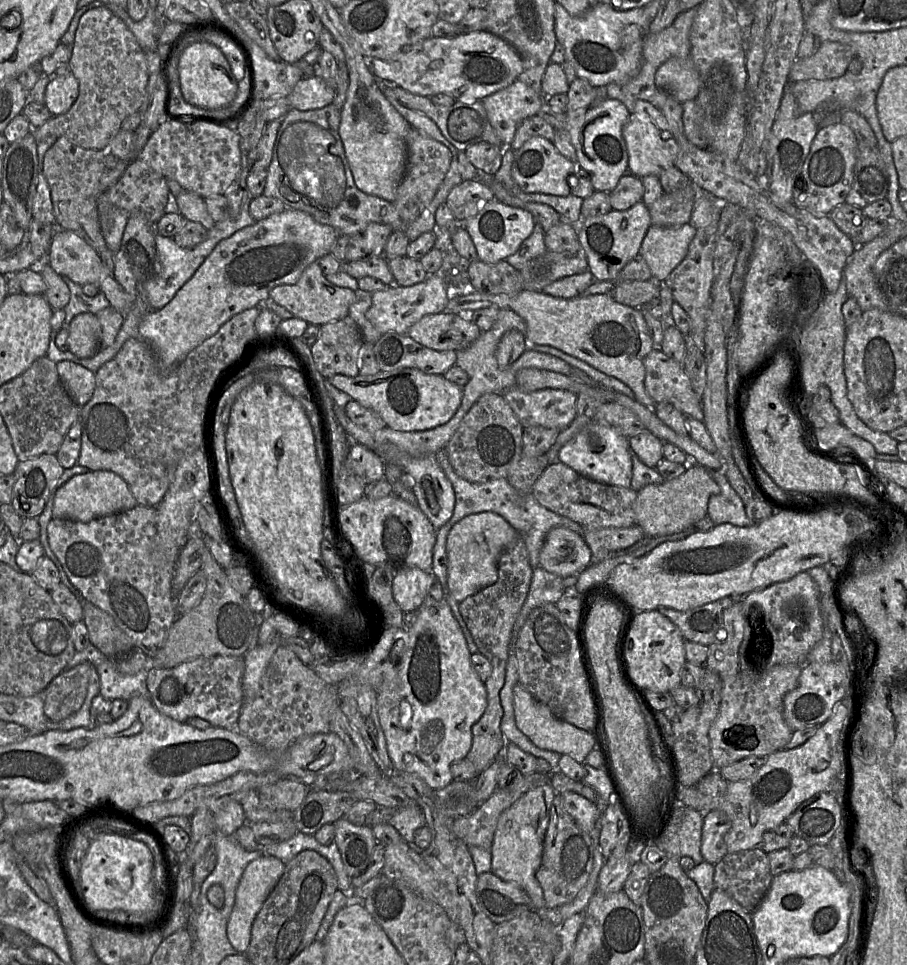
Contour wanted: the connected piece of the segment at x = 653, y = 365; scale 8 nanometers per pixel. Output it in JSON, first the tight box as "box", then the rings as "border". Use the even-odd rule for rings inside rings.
{"box":[644,347,703,421],"border":[[[659,347],[644,358],[644,385],[648,395],[656,402],[667,402],[696,420],[703,421],[701,399],[694,392],[682,364],[663,353]]]}

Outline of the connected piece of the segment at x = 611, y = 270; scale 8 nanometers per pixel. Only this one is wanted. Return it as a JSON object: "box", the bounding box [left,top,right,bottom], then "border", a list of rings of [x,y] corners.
{"box":[578,201,652,281],"border":[[[639,201],[624,211],[611,209],[608,213],[582,219],[578,227],[578,239],[585,253],[588,270],[598,281],[616,281],[623,267],[633,259],[652,225],[649,208]]]}

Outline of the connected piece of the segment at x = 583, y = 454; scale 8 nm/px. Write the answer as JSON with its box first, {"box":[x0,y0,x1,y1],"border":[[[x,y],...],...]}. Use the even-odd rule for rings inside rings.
{"box":[558,420,632,488],"border":[[[592,420],[559,451],[558,459],[580,475],[606,485],[631,488],[632,461],[629,437],[610,425]]]}

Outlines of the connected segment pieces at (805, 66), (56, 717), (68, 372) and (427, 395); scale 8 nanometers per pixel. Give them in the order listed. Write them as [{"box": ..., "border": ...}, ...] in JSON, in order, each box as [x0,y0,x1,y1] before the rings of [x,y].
[{"box":[788,41,854,82],"border":[[[824,41],[813,56],[794,61],[788,74],[789,82],[839,78],[845,74],[853,58],[854,51],[849,46]]]},{"box":[44,663,89,721],"border":[[[89,663],[65,669],[44,690],[44,713],[52,721],[60,721],[82,706],[88,687]]]},{"box":[56,361,95,406],"border":[[[60,361],[56,366],[61,384],[69,397],[77,406],[84,406],[94,393],[95,373],[71,361]]]},{"box":[328,368,463,431],"border":[[[402,368],[374,375],[350,377],[336,374],[328,380],[352,400],[376,412],[386,426],[397,431],[424,431],[447,423],[459,408],[463,387],[443,375],[426,374],[416,368]]]}]

